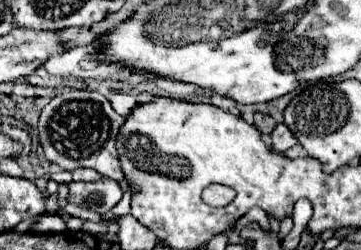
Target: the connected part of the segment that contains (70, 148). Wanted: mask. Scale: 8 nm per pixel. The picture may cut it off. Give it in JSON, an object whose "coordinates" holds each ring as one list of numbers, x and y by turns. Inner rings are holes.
{"coordinates":[[58,95,44,107,40,115,38,121,40,145,46,153,46,159,50,163,60,165,66,171,86,167,98,171,102,177,120,183,126,181,116,151,116,133,120,133,122,123,124,117,120,117,112,109,110,101,104,95,96,95,94,99,80,99,80,101,66,101,62,95]]}

